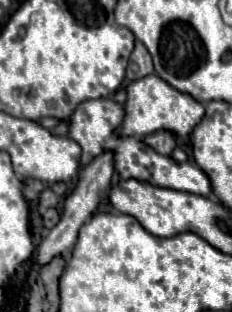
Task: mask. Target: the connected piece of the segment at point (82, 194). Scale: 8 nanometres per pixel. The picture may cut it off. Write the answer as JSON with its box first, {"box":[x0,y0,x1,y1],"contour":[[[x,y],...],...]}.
{"box":[36,152,114,266],"contour":[[[104,152],[102,156],[94,158],[86,168],[80,170],[76,188],[74,188],[72,194],[68,194],[68,198],[66,198],[66,202],[64,202],[64,212],[62,212],[60,222],[50,230],[50,234],[42,240],[42,244],[40,244],[40,248],[38,248],[36,266],[42,266],[42,264],[50,262],[54,256],[58,256],[58,254],[62,254],[64,250],[70,250],[70,248],[74,246],[82,224],[92,216],[92,212],[94,212],[94,208],[98,206],[102,194],[110,188],[112,176],[114,176],[114,168],[112,168],[112,154],[110,154],[110,152]]]}

